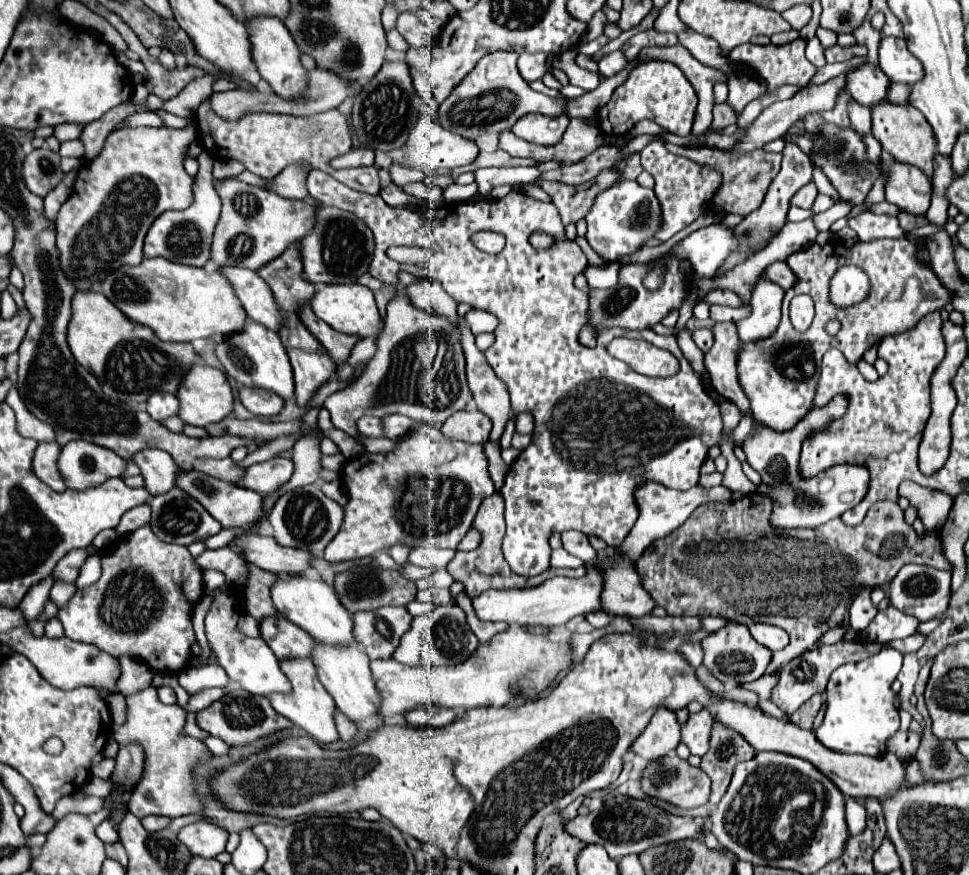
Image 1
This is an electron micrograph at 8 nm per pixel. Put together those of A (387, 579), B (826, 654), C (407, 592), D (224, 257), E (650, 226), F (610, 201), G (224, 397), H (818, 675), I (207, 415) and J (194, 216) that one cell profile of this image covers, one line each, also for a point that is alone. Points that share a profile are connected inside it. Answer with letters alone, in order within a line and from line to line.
A C
B H
D
E F
G I
J

